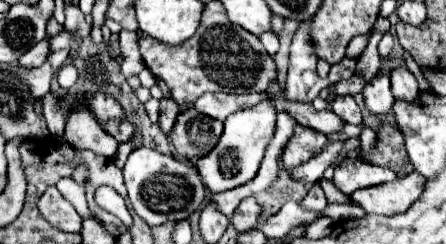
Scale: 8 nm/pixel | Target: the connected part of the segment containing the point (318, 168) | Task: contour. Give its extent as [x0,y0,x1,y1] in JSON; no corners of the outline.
[290,142,342,184]

